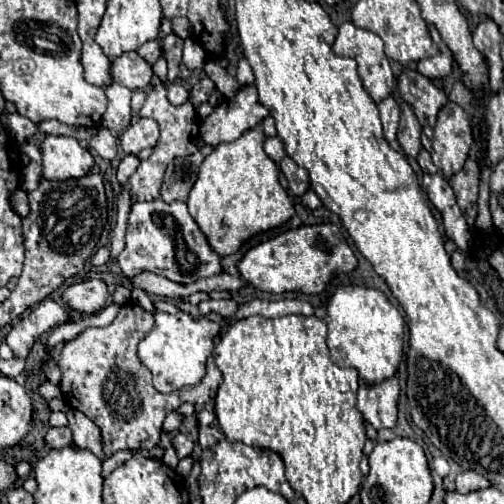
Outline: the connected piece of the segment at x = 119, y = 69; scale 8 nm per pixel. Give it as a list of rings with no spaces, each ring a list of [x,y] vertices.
[[[127,52],[111,64],[113,80],[131,90],[147,88],[151,84],[153,74],[153,66],[147,60],[143,60],[137,52]]]

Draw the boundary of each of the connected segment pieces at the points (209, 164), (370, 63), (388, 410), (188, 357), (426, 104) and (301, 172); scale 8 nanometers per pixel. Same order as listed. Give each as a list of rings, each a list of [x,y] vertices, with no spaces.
[[[249,128],[239,140],[215,146],[191,188],[189,214],[219,256],[233,254],[253,234],[281,226],[295,214],[294,204],[279,182],[279,166],[265,154],[263,144],[265,132]]]
[[[345,22],[339,26],[339,34],[333,42],[333,52],[357,62],[363,86],[375,102],[381,102],[391,94],[395,76],[383,52],[383,40],[377,34]]]
[[[397,376],[387,378],[377,384],[359,382],[357,408],[363,418],[373,424],[377,430],[387,426],[393,428],[397,422],[397,398],[399,398],[399,382]]]
[[[133,290],[131,300],[135,304],[141,304],[147,312],[153,314],[155,326],[153,330],[139,342],[137,346],[137,356],[145,368],[149,368],[153,376],[153,388],[161,394],[171,394],[175,390],[181,390],[185,386],[195,386],[203,380],[207,372],[207,358],[213,354],[215,347],[215,336],[221,332],[221,322],[211,322],[209,318],[191,318],[187,312],[177,312],[177,314],[167,314],[159,312],[153,308],[153,302],[143,290]]]
[[[405,70],[399,76],[399,90],[403,100],[415,108],[415,114],[423,127],[434,127],[439,110],[447,104],[445,92],[415,70]]]
[[[285,156],[279,166],[281,166],[281,172],[287,178],[289,194],[291,196],[303,196],[309,190],[309,174],[307,174],[307,170],[297,166],[289,156]]]

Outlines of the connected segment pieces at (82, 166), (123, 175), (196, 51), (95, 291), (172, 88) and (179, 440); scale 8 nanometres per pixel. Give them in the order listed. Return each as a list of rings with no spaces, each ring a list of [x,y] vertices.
[[[47,136],[41,144],[43,176],[47,180],[67,180],[85,176],[93,168],[91,152],[75,138]]]
[[[131,154],[131,156],[125,156],[125,158],[121,160],[119,168],[117,168],[117,180],[119,180],[121,184],[125,184],[125,182],[129,180],[129,176],[135,174],[137,166],[139,166],[139,160],[137,160],[133,154]]]
[[[191,38],[185,40],[185,48],[183,48],[183,62],[185,68],[189,70],[201,70],[205,66],[205,50]]]
[[[85,280],[79,284],[69,286],[63,292],[63,300],[67,302],[69,308],[81,312],[81,314],[95,314],[103,310],[107,302],[107,286],[103,280]]]
[[[175,82],[175,84],[167,84],[165,88],[167,88],[167,98],[169,98],[169,102],[173,106],[181,106],[181,104],[185,104],[189,100],[189,94],[181,84]]]
[[[177,434],[175,438],[173,438],[173,446],[175,446],[175,450],[177,450],[177,456],[179,458],[185,458],[185,456],[191,456],[191,452],[193,452],[193,440],[191,438],[187,438],[185,434]]]

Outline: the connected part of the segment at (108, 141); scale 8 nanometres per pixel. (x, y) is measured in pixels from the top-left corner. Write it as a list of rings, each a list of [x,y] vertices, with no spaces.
[[[101,128],[99,134],[93,136],[89,146],[105,160],[113,160],[117,156],[117,140],[113,138],[113,134],[107,128]]]

